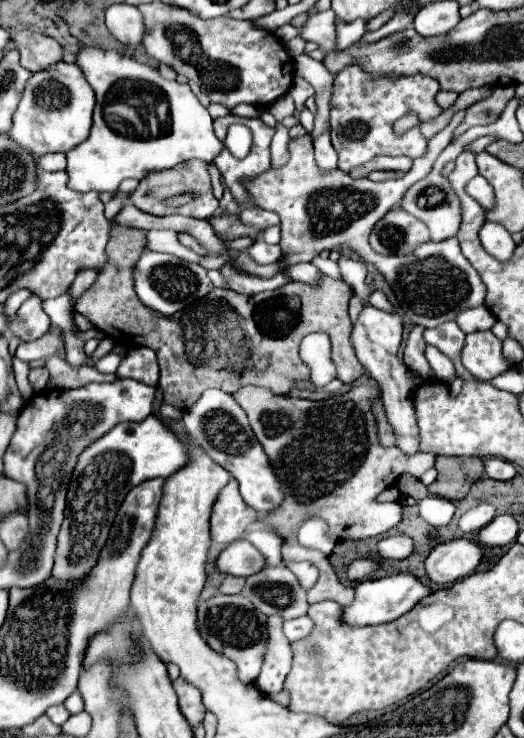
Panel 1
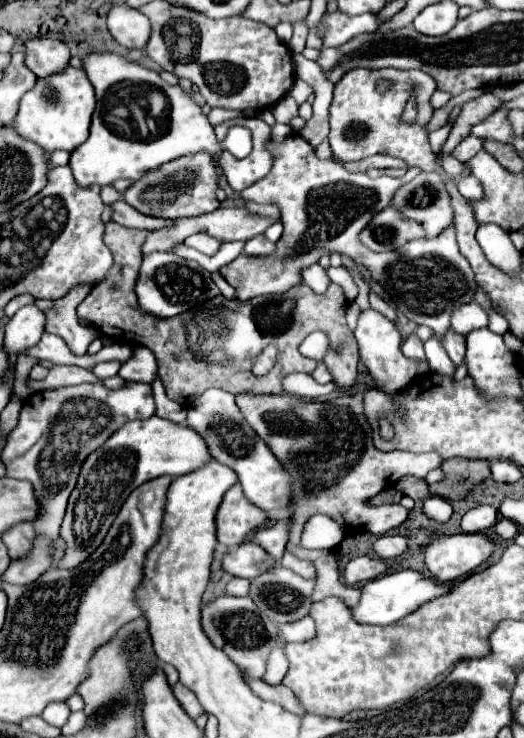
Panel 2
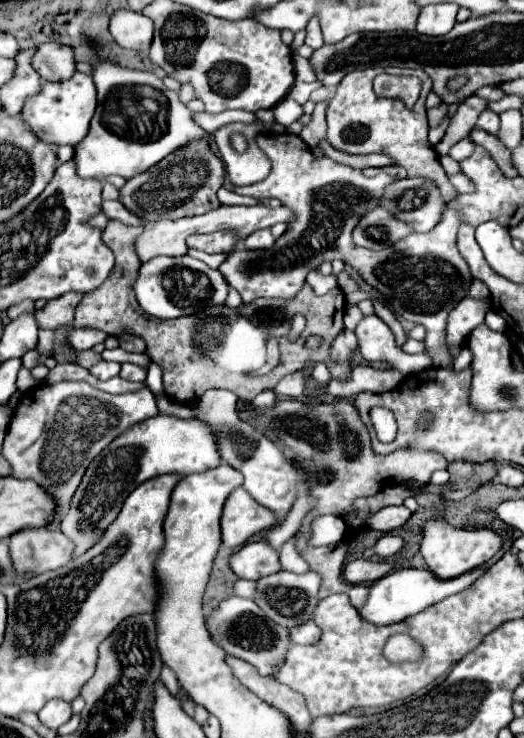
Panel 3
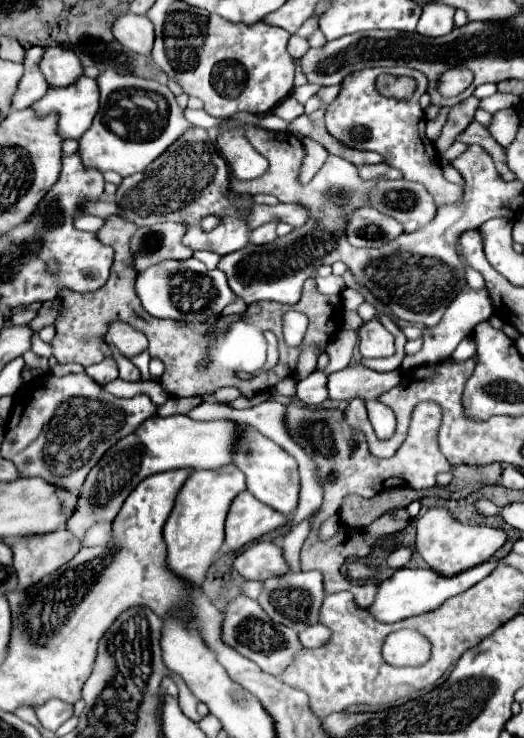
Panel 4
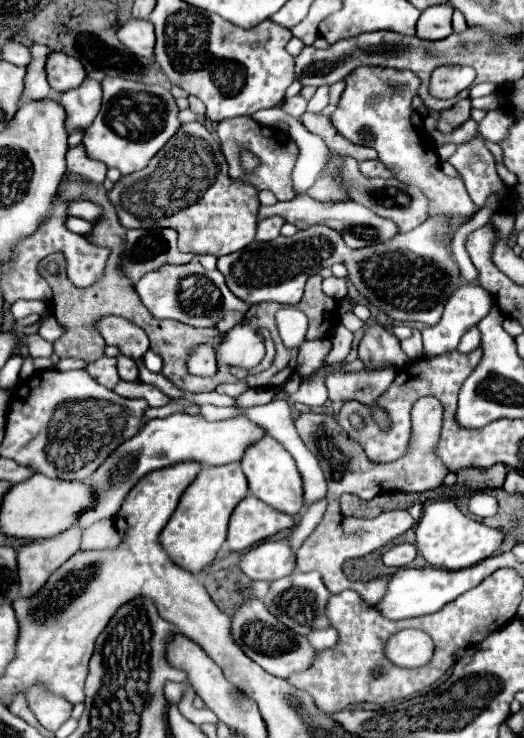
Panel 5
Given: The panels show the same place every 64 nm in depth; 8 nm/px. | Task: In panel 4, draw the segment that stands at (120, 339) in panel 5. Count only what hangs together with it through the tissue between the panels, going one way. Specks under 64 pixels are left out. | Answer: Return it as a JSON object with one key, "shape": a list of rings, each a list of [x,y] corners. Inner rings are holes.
{"shape":[[[124,322],[110,326],[110,330],[106,332],[106,342],[114,344],[120,350],[120,354],[124,354],[124,356],[134,356],[148,348],[146,336],[142,332],[132,330]]]}

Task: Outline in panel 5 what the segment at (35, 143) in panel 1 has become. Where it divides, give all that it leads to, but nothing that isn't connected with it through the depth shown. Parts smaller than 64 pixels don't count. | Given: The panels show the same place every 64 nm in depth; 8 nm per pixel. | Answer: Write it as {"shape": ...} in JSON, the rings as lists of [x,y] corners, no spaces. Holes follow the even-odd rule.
{"shape":[[[86,78],[80,88],[56,94],[52,100],[56,100],[66,110],[64,126],[68,128],[68,134],[72,134],[76,130],[86,130],[96,118],[102,102],[102,86],[100,82]]]}

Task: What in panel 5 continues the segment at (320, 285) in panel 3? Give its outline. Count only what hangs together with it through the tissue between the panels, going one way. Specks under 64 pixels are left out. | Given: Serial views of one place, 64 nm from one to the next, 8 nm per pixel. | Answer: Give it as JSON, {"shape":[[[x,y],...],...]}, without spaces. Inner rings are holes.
{"shape":[[[330,276],[330,278],[322,280],[322,292],[332,296],[332,298],[344,298],[346,296],[346,282],[344,282],[344,278]]]}

